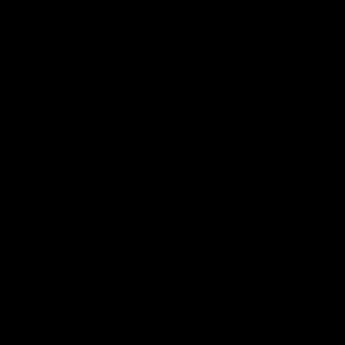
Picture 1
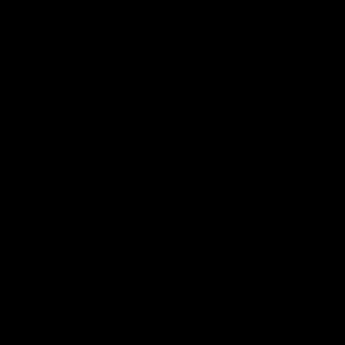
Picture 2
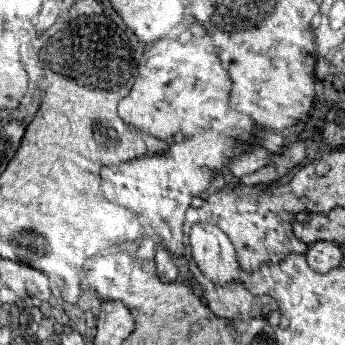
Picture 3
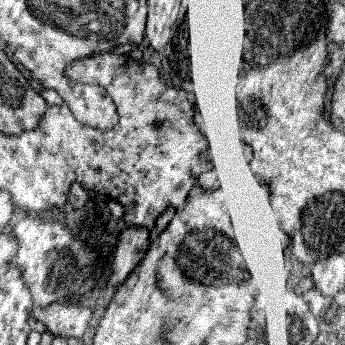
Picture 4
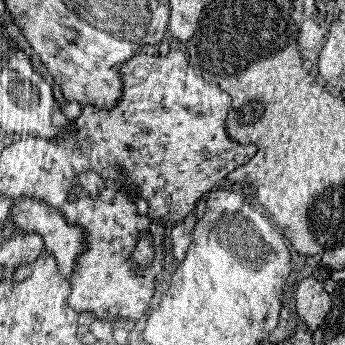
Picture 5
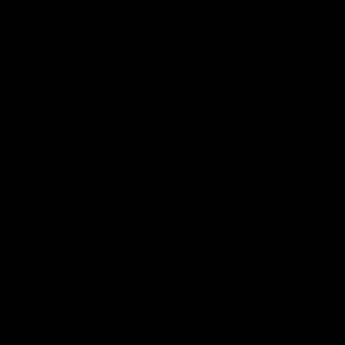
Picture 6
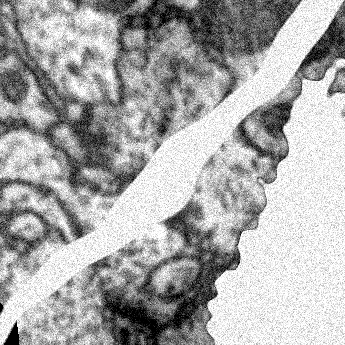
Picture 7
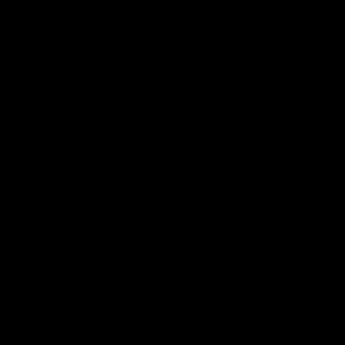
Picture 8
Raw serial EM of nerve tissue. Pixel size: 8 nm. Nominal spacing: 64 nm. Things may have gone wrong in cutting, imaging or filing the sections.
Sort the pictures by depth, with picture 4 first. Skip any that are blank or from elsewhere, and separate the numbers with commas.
4, 5, 7, 3

